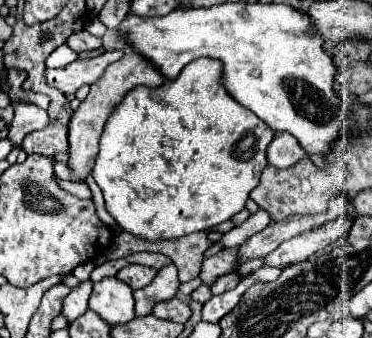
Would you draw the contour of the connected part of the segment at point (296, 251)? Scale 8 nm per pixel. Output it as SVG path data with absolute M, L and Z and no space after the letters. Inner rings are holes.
M345 212L337 220L327 222L321 228L315 228L311 232L299 234L291 240L283 242L277 250L273 250L271 254L265 256L265 266L285 268L285 266L303 262L309 256L313 256L315 252L319 252L325 246L329 246L331 242L335 242L339 236L349 234L351 226L353 226L353 216L349 212Z

